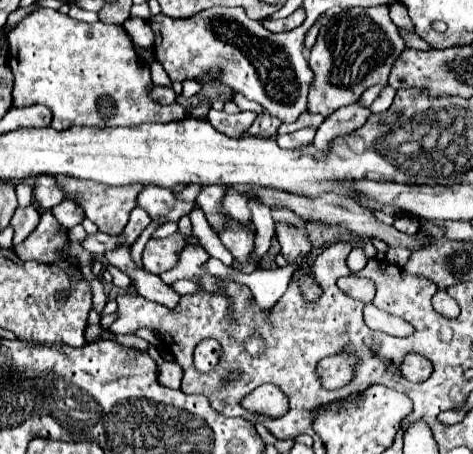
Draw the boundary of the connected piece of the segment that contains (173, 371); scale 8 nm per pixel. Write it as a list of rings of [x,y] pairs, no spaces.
[[[149,346],[149,355],[157,361],[159,365],[159,381],[171,389],[179,389],[181,387],[181,379],[183,379],[183,369],[179,363],[175,361],[163,361],[163,357],[159,355],[159,351],[153,347]]]

